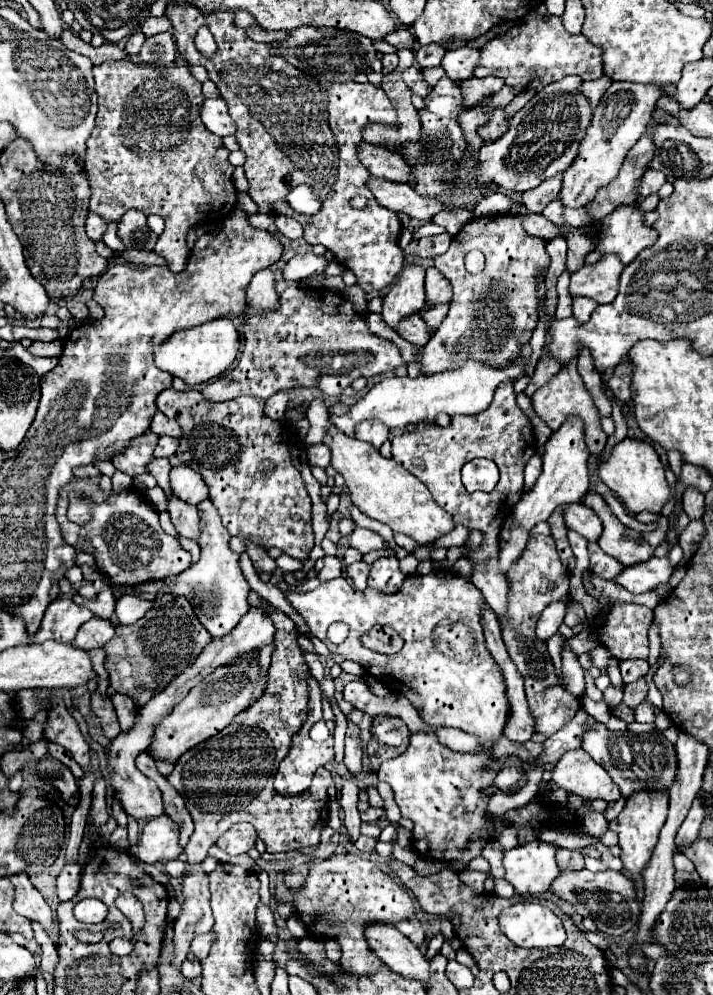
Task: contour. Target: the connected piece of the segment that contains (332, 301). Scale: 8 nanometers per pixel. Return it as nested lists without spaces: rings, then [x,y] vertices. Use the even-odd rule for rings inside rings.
[[[289,287],[279,297],[279,309],[275,311],[259,311],[251,315],[243,325],[243,351],[239,363],[223,373],[223,379],[217,377],[209,381],[201,395],[205,401],[221,403],[231,401],[241,395],[255,395],[259,399],[267,399],[277,391],[291,387],[315,387],[329,397],[339,397],[345,387],[353,383],[357,377],[375,377],[387,369],[395,369],[397,365],[405,365],[399,357],[399,349],[387,339],[373,335],[363,317],[355,313],[347,299],[337,305],[337,293],[317,287]]]

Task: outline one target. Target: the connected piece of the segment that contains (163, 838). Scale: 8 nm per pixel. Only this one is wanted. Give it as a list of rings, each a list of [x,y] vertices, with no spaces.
[[[169,815],[151,819],[143,827],[139,843],[131,847],[131,855],[145,863],[171,861],[181,853],[183,847],[179,845],[179,825]]]

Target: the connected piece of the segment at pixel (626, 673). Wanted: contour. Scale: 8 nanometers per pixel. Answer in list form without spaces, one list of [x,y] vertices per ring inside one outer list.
[[[643,659],[622,660],[619,661],[619,667],[621,667],[623,683],[631,683],[631,681],[643,677],[643,675],[646,675],[650,669],[647,660]]]

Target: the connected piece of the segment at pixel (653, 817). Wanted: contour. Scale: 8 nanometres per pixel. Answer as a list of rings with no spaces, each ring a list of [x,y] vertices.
[[[639,791],[627,799],[625,809],[617,815],[617,819],[609,821],[609,829],[619,835],[619,845],[623,849],[621,861],[623,861],[625,869],[631,871],[631,875],[639,875],[643,871],[643,867],[647,865],[647,861],[651,859],[655,841],[667,819],[667,807],[669,807],[667,791]]]

